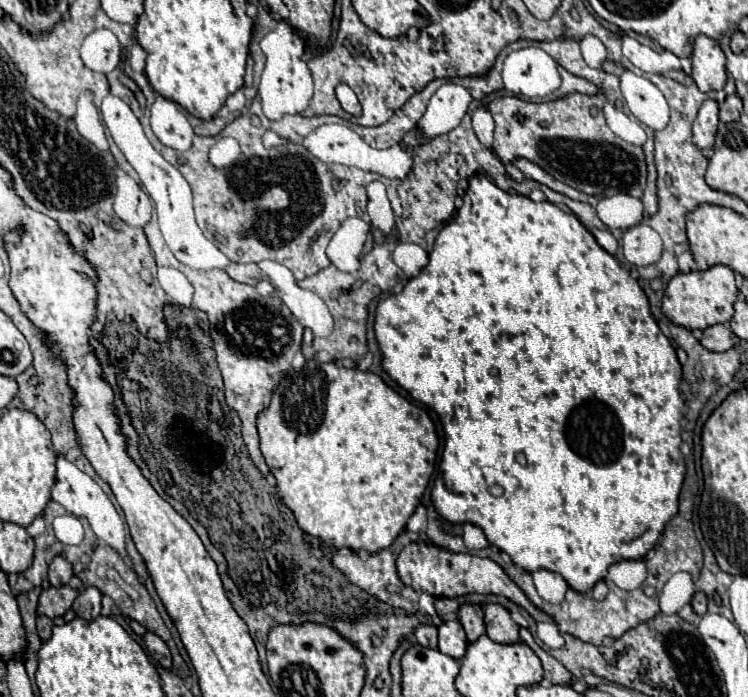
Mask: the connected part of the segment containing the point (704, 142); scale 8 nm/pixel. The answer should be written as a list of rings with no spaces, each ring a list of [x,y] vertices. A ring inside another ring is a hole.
[[[705,100],[693,122],[693,142],[699,148],[713,148],[719,124],[719,108],[715,100]]]

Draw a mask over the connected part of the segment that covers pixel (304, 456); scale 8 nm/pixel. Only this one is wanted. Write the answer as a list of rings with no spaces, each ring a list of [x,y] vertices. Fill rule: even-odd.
[[[317,358],[307,360],[301,370],[287,372],[285,380],[273,392],[269,406],[263,408],[263,412],[259,412],[257,428],[259,428],[259,438],[261,438],[261,452],[265,456],[265,462],[271,470],[271,474],[277,478],[277,488],[279,488],[281,500],[293,510],[299,526],[307,534],[317,536],[321,542],[333,544],[335,548],[349,548],[349,550],[363,548],[367,552],[379,552],[383,548],[391,546],[391,542],[399,536],[399,532],[403,532],[409,516],[415,512],[415,506],[427,488],[429,476],[435,468],[439,446],[437,432],[429,414],[423,408],[409,402],[407,398],[403,398],[397,390],[389,388],[381,376],[377,376],[373,372],[361,372],[359,368],[343,368],[335,362],[321,362]]]

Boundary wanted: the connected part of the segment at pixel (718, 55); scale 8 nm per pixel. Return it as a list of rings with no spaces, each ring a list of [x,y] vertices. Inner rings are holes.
[[[701,34],[695,40],[691,60],[693,60],[691,78],[695,80],[701,92],[723,90],[727,82],[727,68],[725,68],[725,54],[717,40]]]

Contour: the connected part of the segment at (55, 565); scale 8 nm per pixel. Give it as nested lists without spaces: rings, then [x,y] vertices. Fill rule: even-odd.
[[[55,556],[49,564],[49,582],[53,586],[63,586],[63,584],[69,584],[71,576],[73,576],[71,562],[65,556]]]

